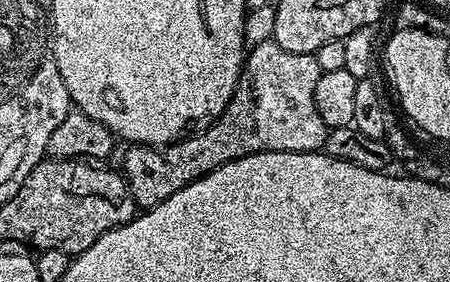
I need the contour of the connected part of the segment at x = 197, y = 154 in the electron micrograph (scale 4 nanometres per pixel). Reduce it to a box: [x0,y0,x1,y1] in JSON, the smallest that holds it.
[121,39,328,210]

